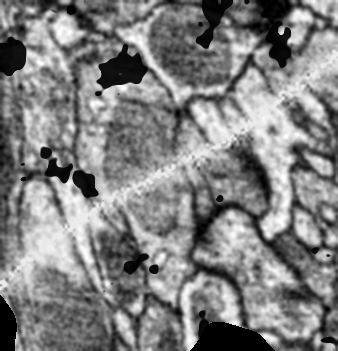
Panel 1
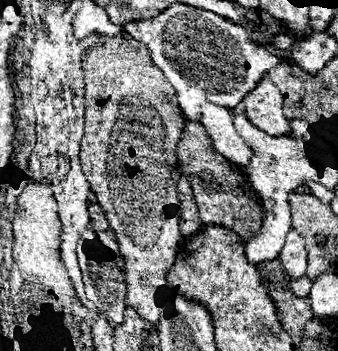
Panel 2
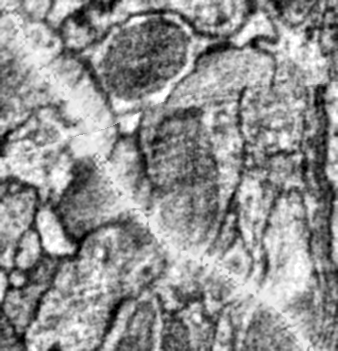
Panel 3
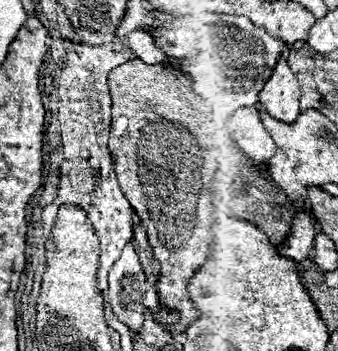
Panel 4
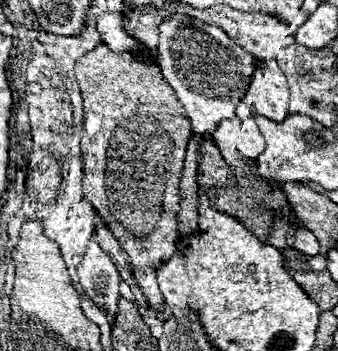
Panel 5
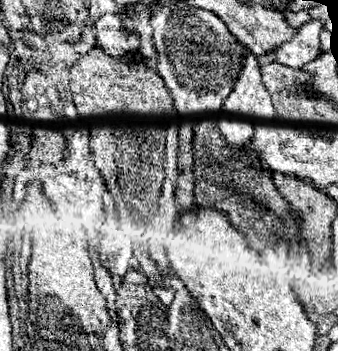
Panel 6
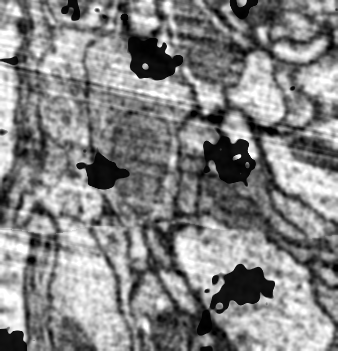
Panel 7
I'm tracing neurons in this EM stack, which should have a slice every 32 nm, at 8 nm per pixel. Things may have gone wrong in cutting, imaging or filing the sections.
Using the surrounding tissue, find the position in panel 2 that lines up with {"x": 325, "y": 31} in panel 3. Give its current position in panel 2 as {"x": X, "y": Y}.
{"x": 31, "y": 28}

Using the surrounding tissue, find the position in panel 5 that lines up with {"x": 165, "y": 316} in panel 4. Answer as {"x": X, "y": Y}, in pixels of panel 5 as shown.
{"x": 141, "y": 310}

